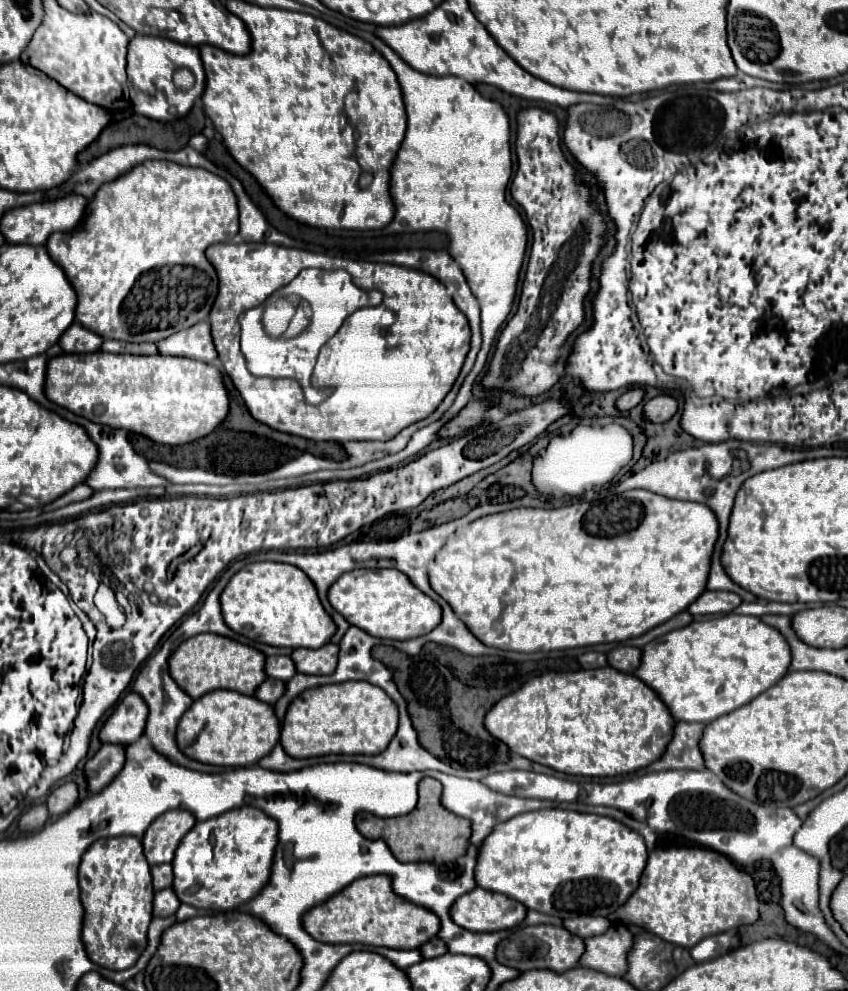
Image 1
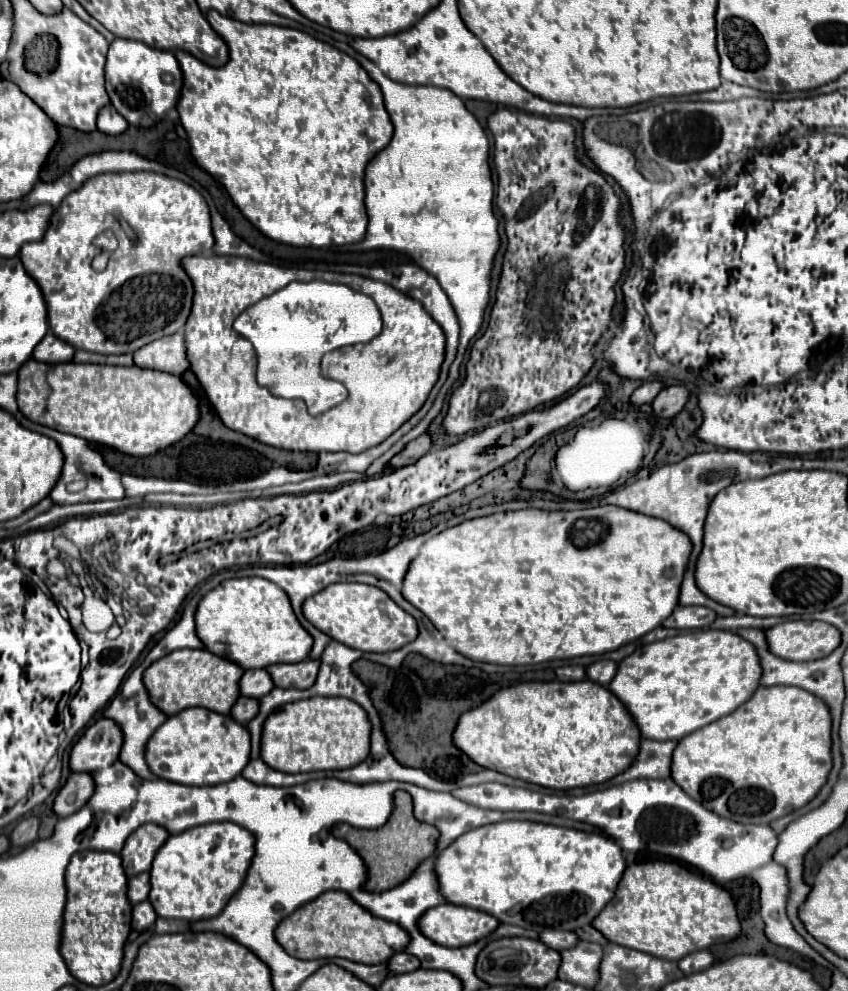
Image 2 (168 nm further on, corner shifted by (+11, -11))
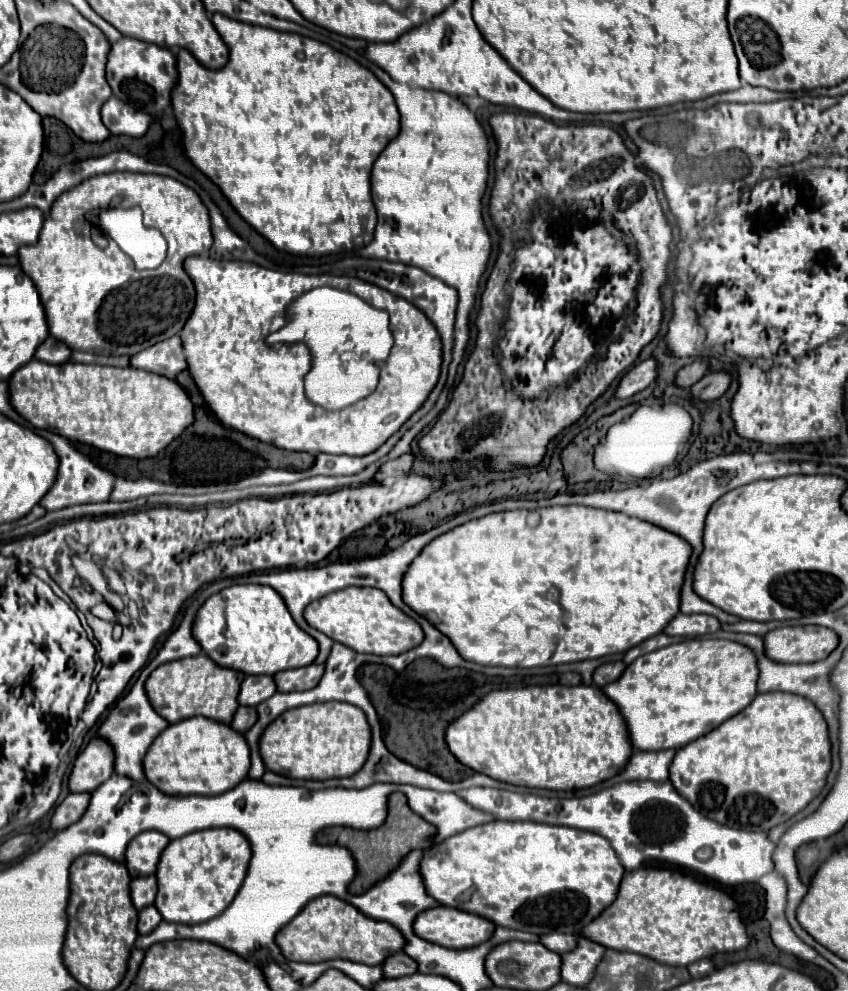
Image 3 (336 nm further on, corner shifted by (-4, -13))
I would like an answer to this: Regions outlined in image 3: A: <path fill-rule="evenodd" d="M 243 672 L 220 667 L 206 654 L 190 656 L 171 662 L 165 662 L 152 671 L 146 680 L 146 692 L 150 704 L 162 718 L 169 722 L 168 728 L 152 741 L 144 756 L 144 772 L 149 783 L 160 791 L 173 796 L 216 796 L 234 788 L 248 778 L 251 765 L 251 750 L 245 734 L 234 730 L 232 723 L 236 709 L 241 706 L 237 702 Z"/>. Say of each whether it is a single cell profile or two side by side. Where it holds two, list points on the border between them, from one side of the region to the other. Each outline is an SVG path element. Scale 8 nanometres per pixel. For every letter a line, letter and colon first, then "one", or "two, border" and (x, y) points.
A: two, border (169, 724), (194, 715), (204, 715), (229, 724)

